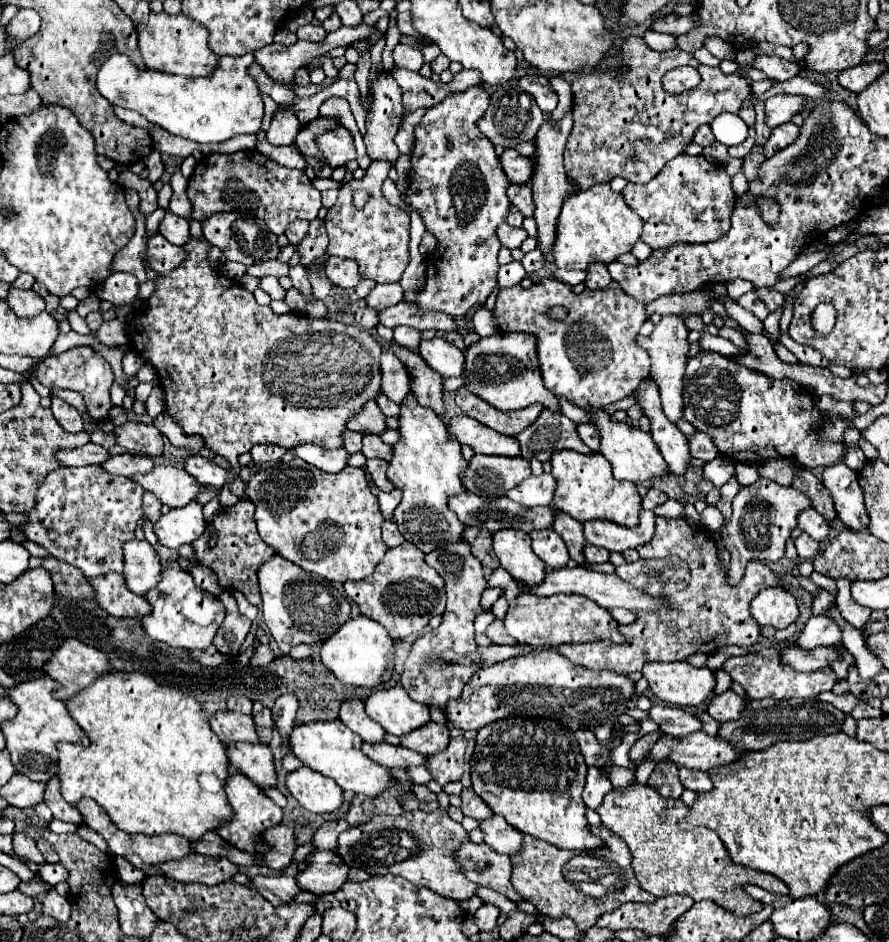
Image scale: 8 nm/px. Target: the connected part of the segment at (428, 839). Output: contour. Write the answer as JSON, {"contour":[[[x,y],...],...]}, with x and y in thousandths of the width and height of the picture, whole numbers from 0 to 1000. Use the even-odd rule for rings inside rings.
{"contour":[[[501,859],[487,863],[465,861],[447,867],[422,865],[415,874],[386,882],[381,886],[379,906],[395,916],[406,920],[417,929],[449,929],[467,939],[476,939],[505,954],[528,954],[537,939],[521,929],[521,920],[510,912],[516,897],[528,893],[528,884],[519,874],[510,872]]]}

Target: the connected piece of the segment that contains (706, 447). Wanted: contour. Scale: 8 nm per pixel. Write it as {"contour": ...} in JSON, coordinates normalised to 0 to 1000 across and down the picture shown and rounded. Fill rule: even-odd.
{"contour":[[[782,460],[780,464],[775,464],[775,477],[782,487],[789,487],[793,492],[809,485],[809,479],[804,479],[804,470],[800,470],[798,462],[791,460]]]}

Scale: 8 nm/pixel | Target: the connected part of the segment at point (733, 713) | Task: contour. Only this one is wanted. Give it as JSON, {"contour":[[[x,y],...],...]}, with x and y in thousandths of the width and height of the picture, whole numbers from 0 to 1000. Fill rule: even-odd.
{"contour":[[[816,734],[800,742],[798,759],[813,768],[818,763],[831,763],[831,759],[836,757],[836,751],[840,751],[840,740],[831,740],[825,734]]]}

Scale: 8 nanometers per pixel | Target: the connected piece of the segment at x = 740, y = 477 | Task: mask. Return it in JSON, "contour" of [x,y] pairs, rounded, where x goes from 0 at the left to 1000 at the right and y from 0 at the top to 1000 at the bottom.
{"contour":[[[829,492],[827,494],[827,508],[831,511],[834,517],[840,517],[840,515],[849,513],[852,506],[854,506],[854,502],[852,502],[849,494],[843,494],[843,492]]]}

